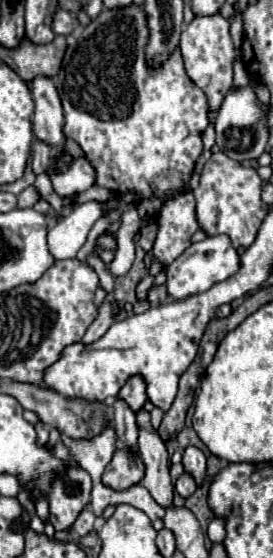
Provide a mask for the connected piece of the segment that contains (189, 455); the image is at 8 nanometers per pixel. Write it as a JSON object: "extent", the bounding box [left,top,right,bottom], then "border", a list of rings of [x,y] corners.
{"extent":[183,447,205,485],"border":[[[187,447],[183,451],[183,465],[185,465],[185,471],[195,477],[197,485],[201,485],[201,481],[205,477],[205,455],[203,455],[203,451],[197,447]]]}

